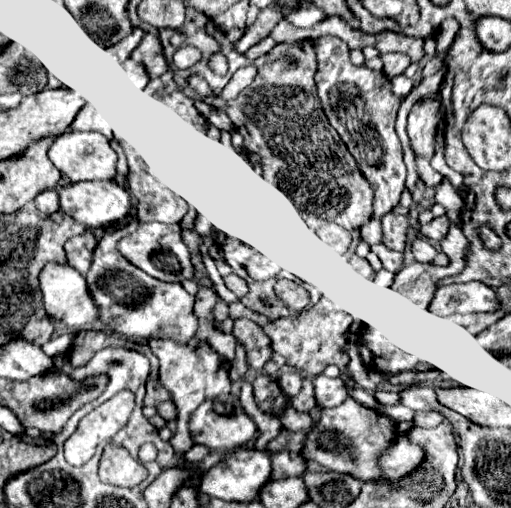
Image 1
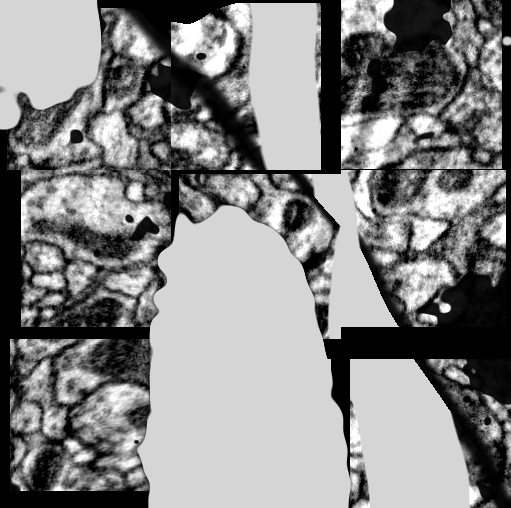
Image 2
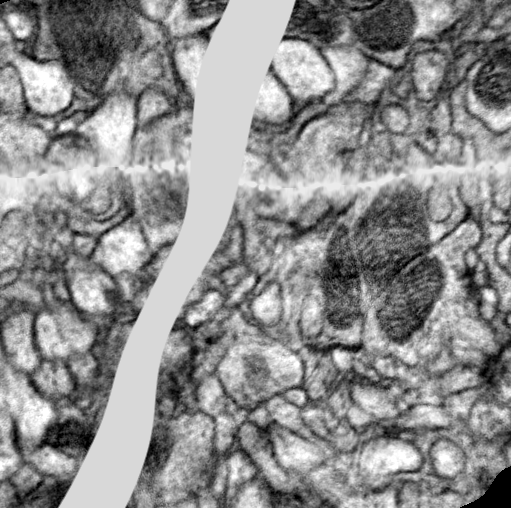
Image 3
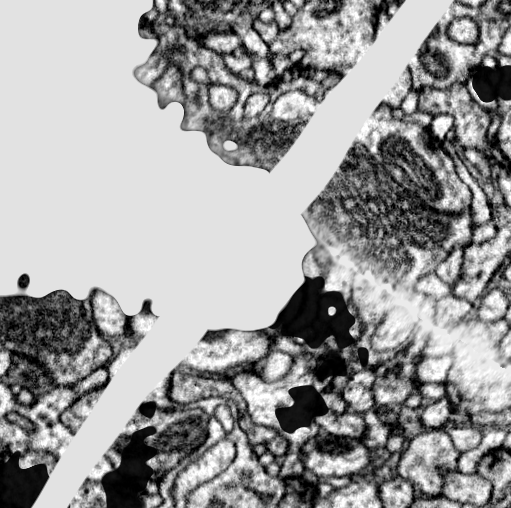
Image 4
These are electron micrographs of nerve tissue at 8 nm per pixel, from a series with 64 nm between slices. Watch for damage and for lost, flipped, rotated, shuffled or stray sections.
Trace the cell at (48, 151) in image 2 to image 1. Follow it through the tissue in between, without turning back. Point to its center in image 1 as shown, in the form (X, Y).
(425, 491)

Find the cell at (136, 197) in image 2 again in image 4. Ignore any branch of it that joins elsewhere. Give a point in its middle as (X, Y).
(435, 416)

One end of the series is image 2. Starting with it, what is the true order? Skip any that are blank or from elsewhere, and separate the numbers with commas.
2, 4, 1, 3

